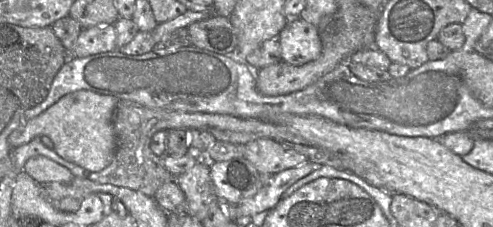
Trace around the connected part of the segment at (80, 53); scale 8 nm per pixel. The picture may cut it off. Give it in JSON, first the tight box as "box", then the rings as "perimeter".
{"box":[70,25,116,58],"perimeter":[[[103,25],[82,29],[70,51],[70,57],[84,58],[116,49],[116,29],[114,25]]]}

